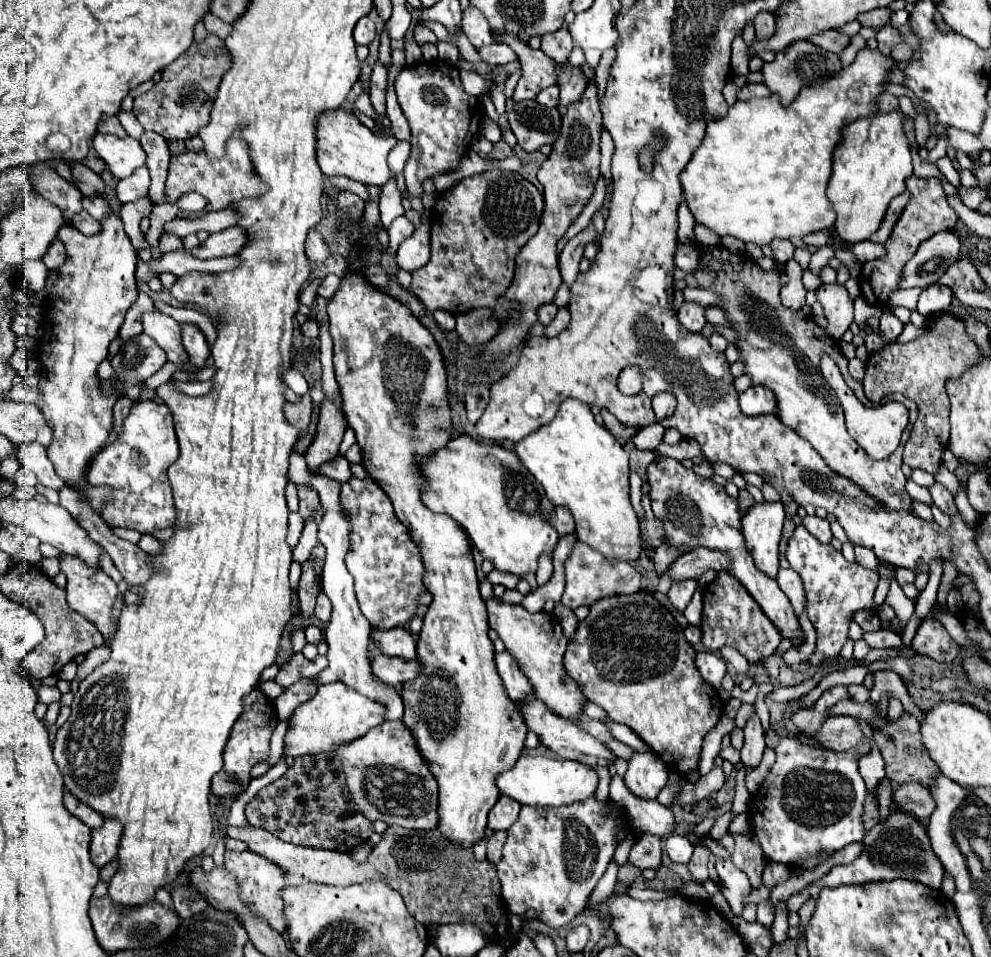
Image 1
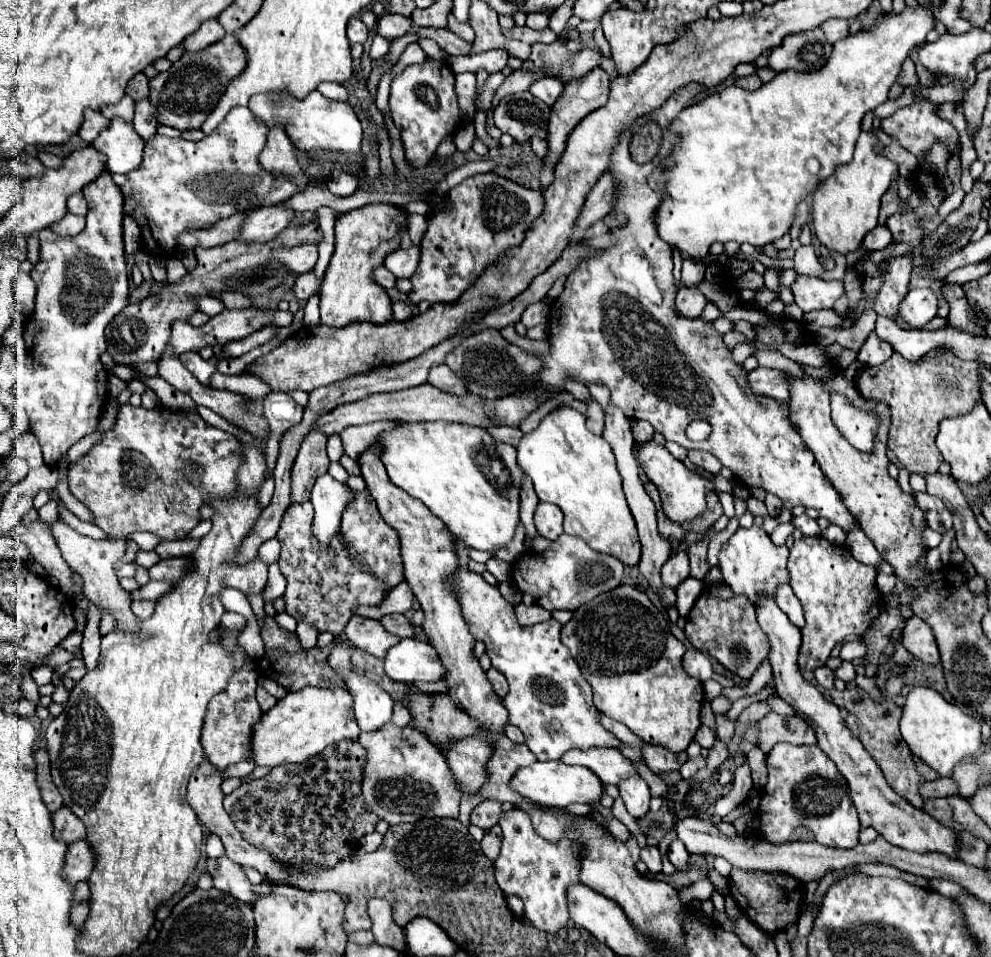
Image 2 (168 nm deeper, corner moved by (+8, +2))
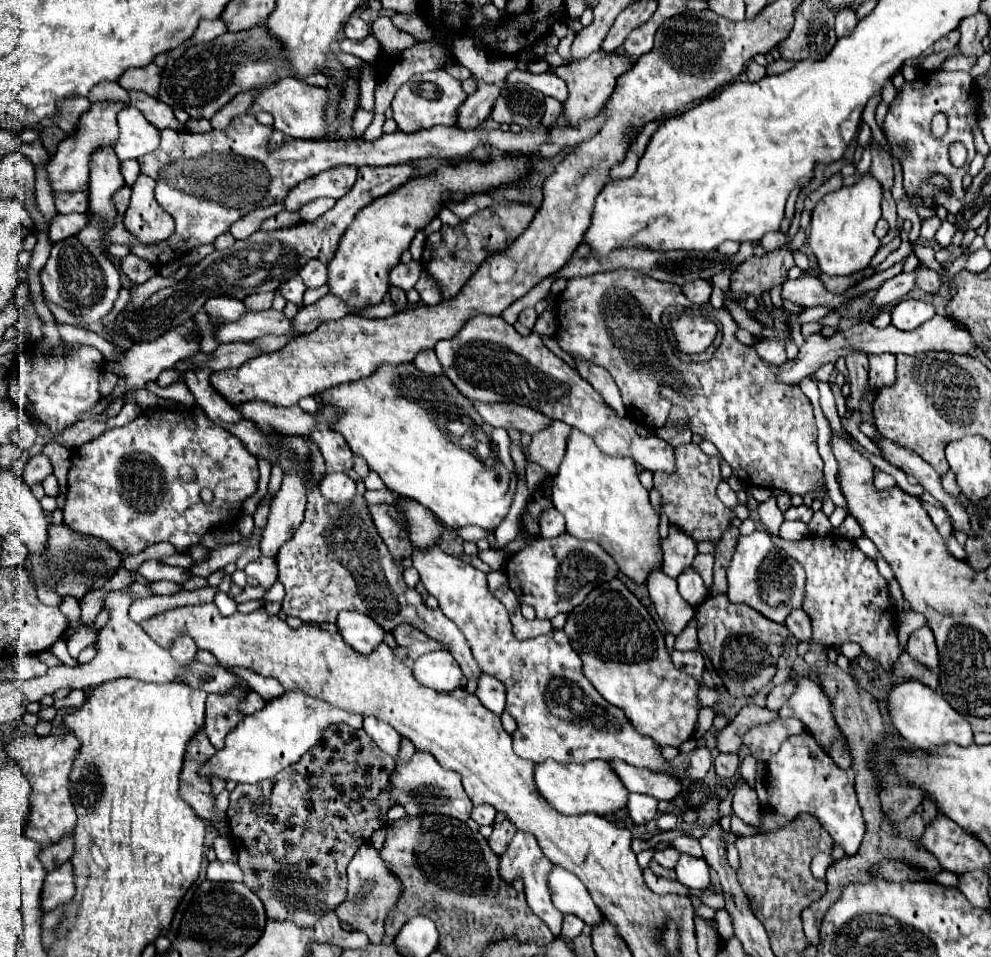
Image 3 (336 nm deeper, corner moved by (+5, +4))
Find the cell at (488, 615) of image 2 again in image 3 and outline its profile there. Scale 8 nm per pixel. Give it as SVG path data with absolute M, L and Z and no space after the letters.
M438 545L430 549L412 549L412 567L418 569L420 581L426 587L426 591L438 599L438 605L442 613L458 625L462 635L468 639L474 659L482 665L482 671L486 675L492 675L500 681L504 681L508 689L508 701L506 711L516 719L518 729L512 733L514 739L514 753L522 759L544 763L546 759L554 759L558 763L584 763L592 759L620 759L640 769L650 769L652 773L670 773L680 779L688 779L690 783L700 783L708 769L712 767L712 757L706 747L694 749L690 763L684 771L672 771L670 763L662 757L660 745L636 731L636 727L628 721L628 717L622 713L620 707L614 707L608 703L594 685L582 675L582 665L578 653L570 647L570 641L564 631L550 631L548 635L540 635L536 639L518 641L512 635L512 625L506 607L490 593L486 583L486 573L462 563L460 559L446 555Z

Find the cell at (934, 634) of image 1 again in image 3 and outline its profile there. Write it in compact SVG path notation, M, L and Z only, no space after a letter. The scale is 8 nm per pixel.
M920 627L910 635L906 643L906 653L930 669L938 667L938 651L930 627Z

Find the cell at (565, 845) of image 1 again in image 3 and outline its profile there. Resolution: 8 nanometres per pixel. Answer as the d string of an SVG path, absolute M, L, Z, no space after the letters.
M518 831L514 835L514 839L510 841L506 853L500 857L500 873L506 881L514 881L514 877L522 877L524 879L524 893L526 893L526 901L530 905L530 909L548 925L548 929L554 933L554 937L560 935L560 929L562 929L562 919L564 915L552 905L550 901L550 891L548 891L548 885L546 885L546 877L552 869L552 863L544 857L542 849L538 847L538 841L534 835L530 833L524 833L524 831Z

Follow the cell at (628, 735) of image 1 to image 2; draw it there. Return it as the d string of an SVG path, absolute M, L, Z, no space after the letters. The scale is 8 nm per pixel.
M643 743L641 747L641 757L645 761L645 765L653 771L653 773L661 773L661 771L679 771L679 767L687 761L687 753L671 753L663 747L651 745L651 743Z

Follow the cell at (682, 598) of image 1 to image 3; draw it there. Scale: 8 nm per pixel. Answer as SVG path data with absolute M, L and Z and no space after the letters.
M672 523L668 529L668 537L662 539L662 551L664 551L662 569L668 577L678 577L682 569L686 569L698 553L696 541L690 539L682 529L678 529Z

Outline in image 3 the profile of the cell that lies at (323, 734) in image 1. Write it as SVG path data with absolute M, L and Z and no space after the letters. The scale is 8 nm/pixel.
M302 691L284 693L264 705L264 709L246 715L238 723L234 731L226 735L224 749L216 751L214 757L198 769L198 775L206 777L206 781L218 777L222 781L234 781L234 783L258 783L262 779L274 777L278 771L294 765L312 745L316 745L322 737L322 729L332 723L344 723L354 729L360 729L363 725L363 717L346 713L344 709L338 709L326 701L314 699Z

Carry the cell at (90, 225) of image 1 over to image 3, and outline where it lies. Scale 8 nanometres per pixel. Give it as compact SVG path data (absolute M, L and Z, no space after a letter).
M82 213L56 215L56 219L50 225L50 241L56 243L56 241L62 241L62 239L68 239L84 227L86 227L86 215L82 215Z

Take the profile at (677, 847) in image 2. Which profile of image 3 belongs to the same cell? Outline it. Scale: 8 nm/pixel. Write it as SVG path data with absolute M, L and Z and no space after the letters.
M682 855L676 865L676 875L678 881L688 889L706 889L710 885L710 867L702 857L696 859L690 855Z

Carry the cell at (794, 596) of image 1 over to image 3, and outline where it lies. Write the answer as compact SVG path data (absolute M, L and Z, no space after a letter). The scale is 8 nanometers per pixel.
M796 609L794 613L790 613L790 617L786 619L786 627L790 629L790 633L798 639L798 641L810 641L812 637L812 625L810 625L810 617L806 611Z

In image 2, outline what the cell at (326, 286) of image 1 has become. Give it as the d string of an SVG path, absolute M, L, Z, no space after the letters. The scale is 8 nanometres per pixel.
M309 271L309 273L303 273L303 275L299 275L299 277L297 277L293 291L295 291L297 299L307 301L309 297L313 297L313 295L315 295L317 285L319 285L319 279L315 277L315 273L313 273L313 271Z

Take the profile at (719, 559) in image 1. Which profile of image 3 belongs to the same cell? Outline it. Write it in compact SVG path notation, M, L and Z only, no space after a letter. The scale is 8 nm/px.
M754 531L752 535L742 535L728 567L728 599L734 603L744 603L774 623L784 623L790 611L802 607L806 573L802 565L794 559L784 563L784 555L776 549L766 531Z

